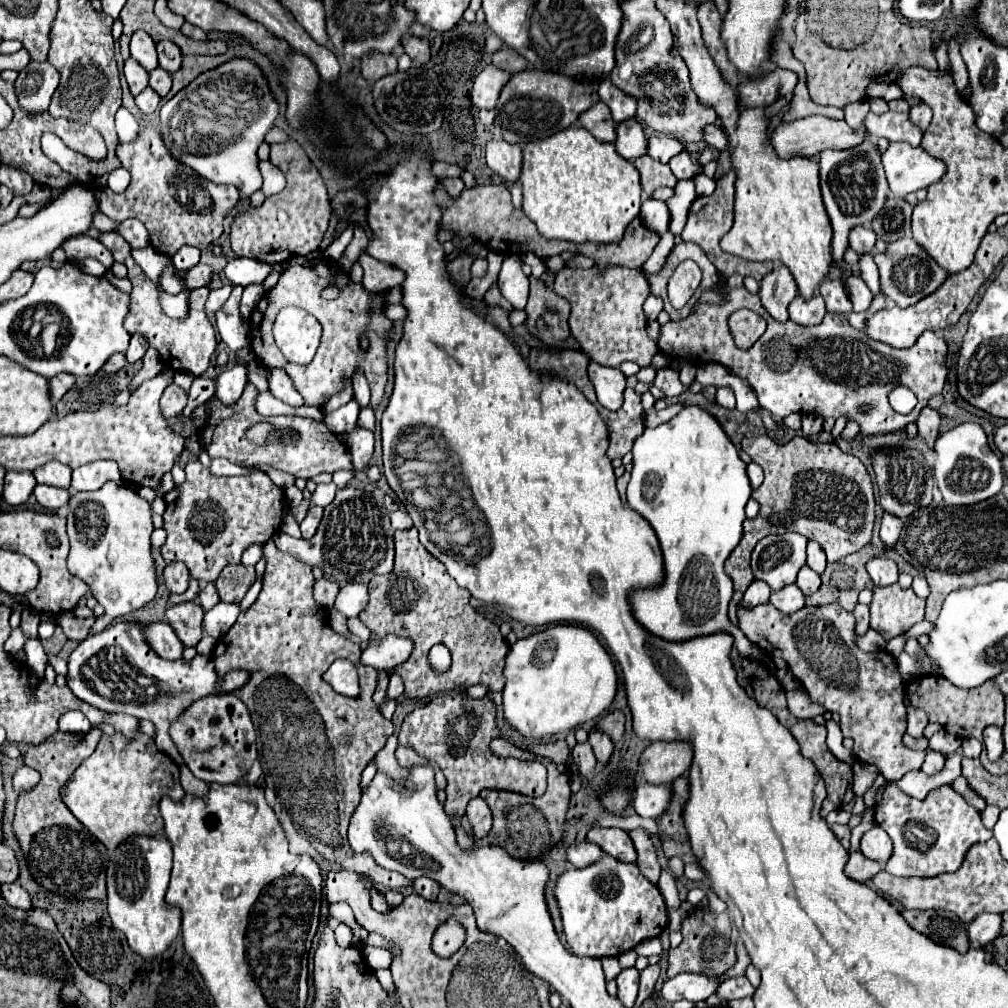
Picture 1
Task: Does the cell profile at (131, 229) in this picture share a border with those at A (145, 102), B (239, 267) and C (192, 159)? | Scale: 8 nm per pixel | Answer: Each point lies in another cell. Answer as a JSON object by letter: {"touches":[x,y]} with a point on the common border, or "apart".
{"A":"apart","B":"apart","C":"apart"}

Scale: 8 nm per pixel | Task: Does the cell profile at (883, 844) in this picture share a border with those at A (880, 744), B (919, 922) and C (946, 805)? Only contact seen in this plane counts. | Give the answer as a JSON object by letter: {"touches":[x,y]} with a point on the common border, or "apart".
{"A":"apart","B":"apart","C":{"touches":[890,840]}}

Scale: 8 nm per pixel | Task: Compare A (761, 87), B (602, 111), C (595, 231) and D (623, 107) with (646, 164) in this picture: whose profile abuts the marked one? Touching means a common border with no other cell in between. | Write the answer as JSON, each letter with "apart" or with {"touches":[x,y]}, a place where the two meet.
{"A":"apart","B":"apart","C":{"touches":[638,176]},"D":"apart"}

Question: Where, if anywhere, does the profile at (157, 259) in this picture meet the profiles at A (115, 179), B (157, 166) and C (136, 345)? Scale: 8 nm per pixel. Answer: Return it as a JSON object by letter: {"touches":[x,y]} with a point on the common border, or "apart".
{"A":"apart","B":{"touches":[160,251]},"C":"apart"}

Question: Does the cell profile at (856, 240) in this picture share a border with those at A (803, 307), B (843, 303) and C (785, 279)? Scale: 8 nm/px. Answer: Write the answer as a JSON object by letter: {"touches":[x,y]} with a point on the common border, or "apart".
{"A":"apart","B":"apart","C":"apart"}

